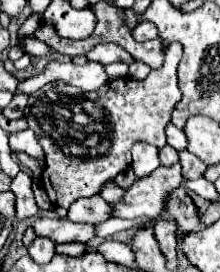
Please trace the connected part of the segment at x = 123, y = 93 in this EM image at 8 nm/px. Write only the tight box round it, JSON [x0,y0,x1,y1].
[25,43,183,209]

